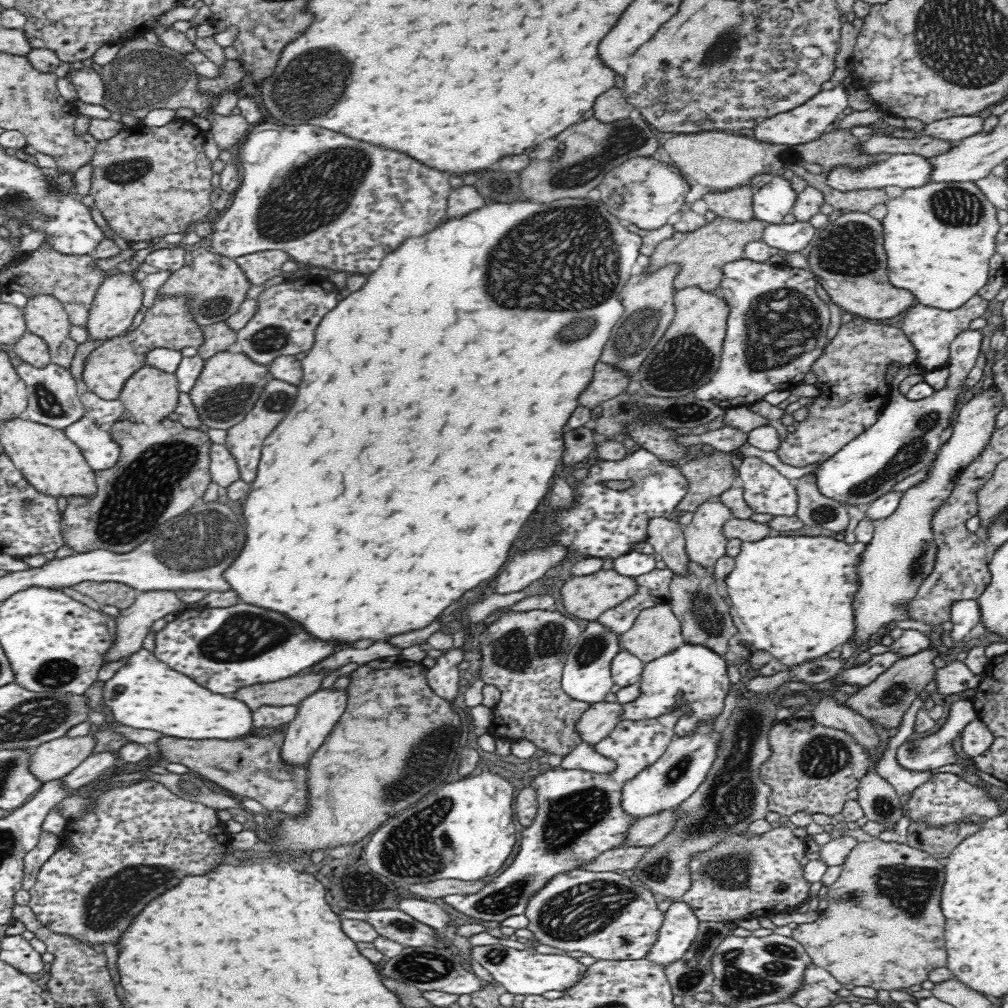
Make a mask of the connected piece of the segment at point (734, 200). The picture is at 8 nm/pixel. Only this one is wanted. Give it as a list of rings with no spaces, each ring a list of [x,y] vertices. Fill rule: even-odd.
[[[744,184],[726,191],[706,193],[703,199],[708,210],[720,218],[731,218],[736,222],[748,222],[753,218],[753,193],[750,184]]]

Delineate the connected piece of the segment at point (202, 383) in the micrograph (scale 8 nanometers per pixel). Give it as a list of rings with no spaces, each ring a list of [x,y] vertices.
[[[219,352],[205,361],[200,376],[189,392],[202,425],[208,428],[232,428],[253,410],[266,384],[273,379],[269,367],[258,364],[244,353]]]

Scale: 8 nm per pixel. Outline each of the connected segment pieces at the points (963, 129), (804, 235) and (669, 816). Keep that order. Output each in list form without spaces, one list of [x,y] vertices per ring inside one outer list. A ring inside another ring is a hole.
[[[978,115],[955,116],[924,125],[918,136],[931,136],[940,140],[958,143],[967,136],[983,130],[983,118]]]
[[[810,221],[770,224],[764,229],[761,241],[783,251],[805,253],[816,231]]]
[[[675,808],[644,816],[628,827],[623,846],[652,846],[659,843],[672,830],[677,819]]]

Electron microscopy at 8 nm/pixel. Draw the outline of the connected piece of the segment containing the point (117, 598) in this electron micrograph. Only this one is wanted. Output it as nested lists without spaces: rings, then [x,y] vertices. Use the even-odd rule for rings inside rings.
[[[86,580],[75,584],[73,589],[90,596],[101,606],[105,604],[106,606],[116,606],[120,610],[132,606],[138,596],[135,588],[121,582],[88,582]]]

